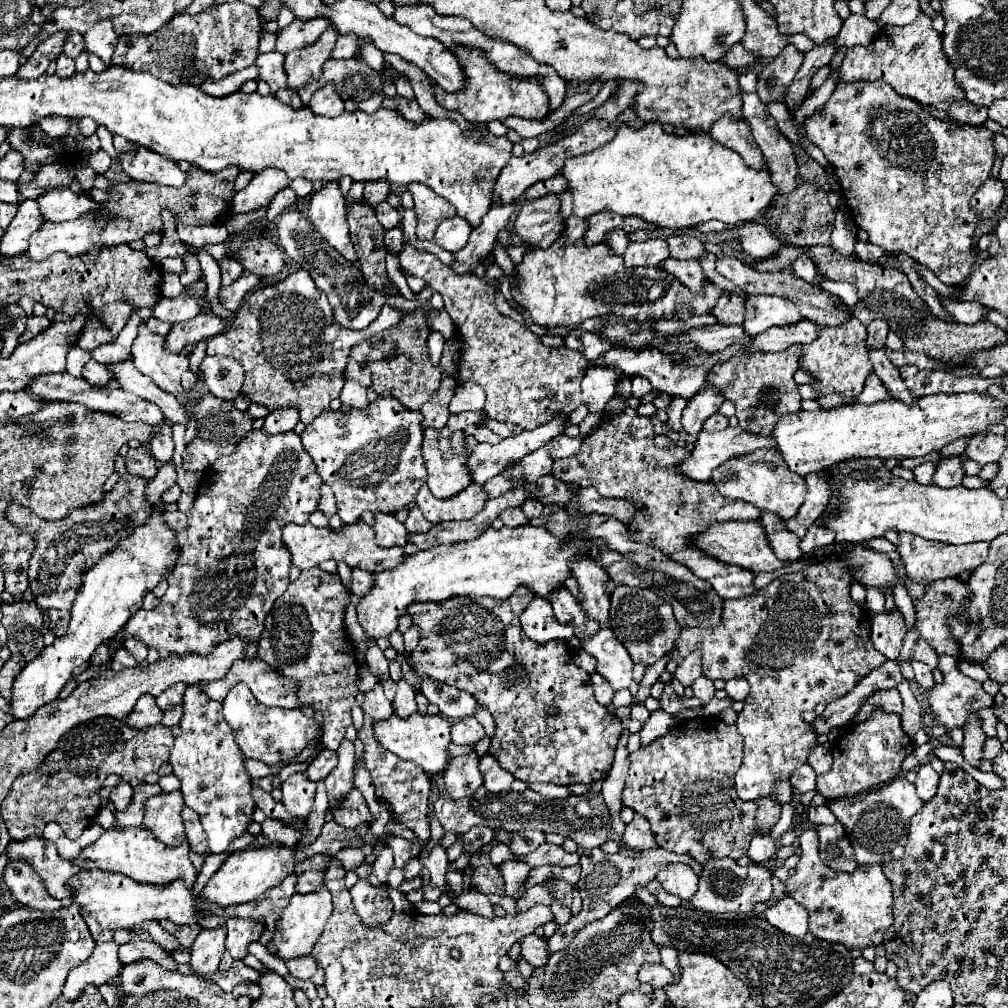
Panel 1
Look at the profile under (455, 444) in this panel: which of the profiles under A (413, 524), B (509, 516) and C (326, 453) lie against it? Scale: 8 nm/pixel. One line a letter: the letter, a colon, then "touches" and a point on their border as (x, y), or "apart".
A: apart
B: apart
C: touches (423, 458)

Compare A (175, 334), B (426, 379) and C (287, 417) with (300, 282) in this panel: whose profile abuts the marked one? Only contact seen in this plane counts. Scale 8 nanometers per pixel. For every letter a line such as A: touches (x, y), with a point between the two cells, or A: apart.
A: touches (219, 333)
B: touches (376, 335)
C: touches (289, 406)

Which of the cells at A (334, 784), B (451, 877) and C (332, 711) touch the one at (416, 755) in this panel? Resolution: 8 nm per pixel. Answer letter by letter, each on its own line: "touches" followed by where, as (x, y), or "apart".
A: apart
B: apart
C: apart

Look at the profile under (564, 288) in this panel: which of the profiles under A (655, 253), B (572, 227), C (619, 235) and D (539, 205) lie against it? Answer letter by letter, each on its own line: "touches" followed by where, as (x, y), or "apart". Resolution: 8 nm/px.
A: touches (638, 265)
B: touches (571, 242)
C: touches (610, 250)
D: touches (544, 248)

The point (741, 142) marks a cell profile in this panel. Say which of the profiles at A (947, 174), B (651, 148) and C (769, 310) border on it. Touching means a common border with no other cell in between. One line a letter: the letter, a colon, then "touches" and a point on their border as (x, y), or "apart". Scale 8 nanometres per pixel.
A: apart
B: touches (735, 151)
C: apart

